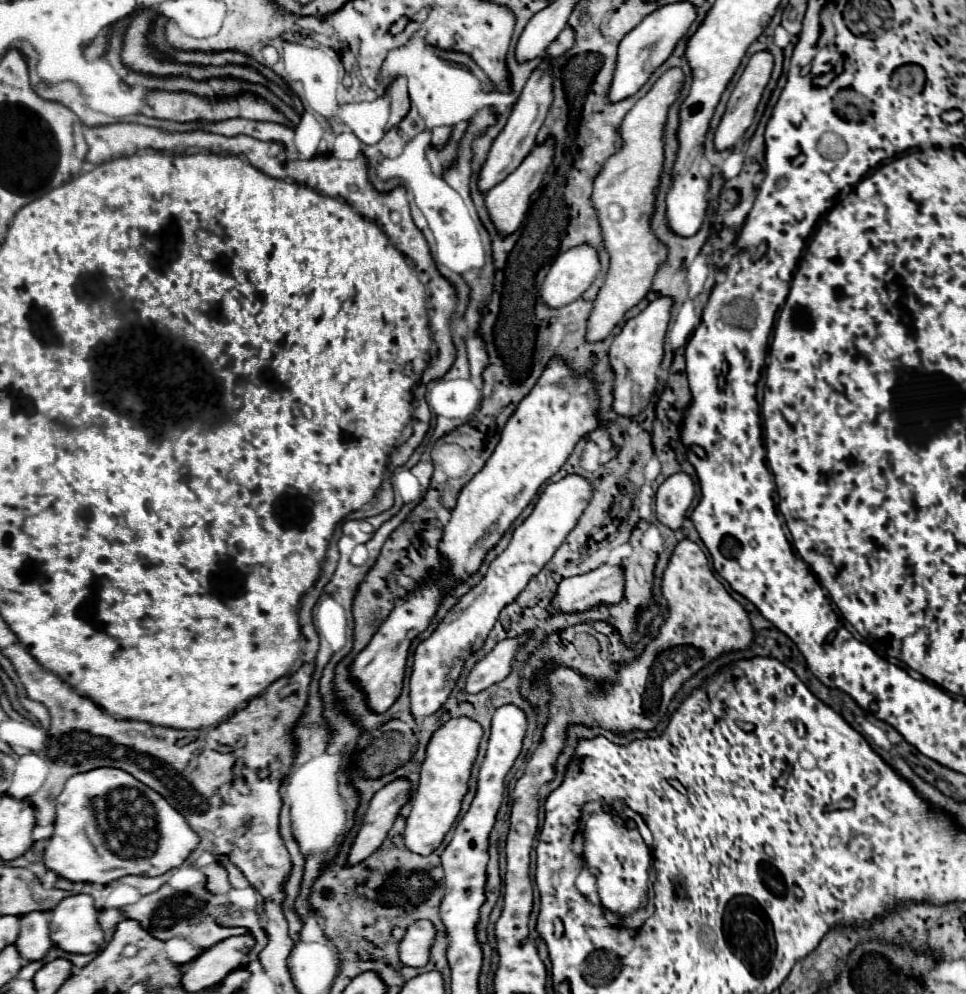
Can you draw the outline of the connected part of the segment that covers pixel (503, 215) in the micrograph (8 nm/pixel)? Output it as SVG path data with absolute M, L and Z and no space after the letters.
M553 142L535 146L531 150L529 158L525 158L525 162L513 174L509 174L509 178L505 178L505 182L497 184L493 190L489 190L489 194L485 194L485 208L491 216L491 222L495 224L497 232L499 232L499 236L511 236L521 226L525 212L529 208L529 198L539 188L551 160L553 160Z

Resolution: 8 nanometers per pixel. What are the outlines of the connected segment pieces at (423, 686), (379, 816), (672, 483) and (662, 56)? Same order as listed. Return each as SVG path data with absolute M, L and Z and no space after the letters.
M575 474L549 484L539 496L533 514L515 528L509 546L489 564L487 574L481 578L481 582L459 598L459 602L447 612L447 616L429 638L419 642L413 654L413 668L409 678L413 718L431 716L445 704L449 692L453 690L453 682L457 682L461 666L465 664L465 658L469 658L473 650L479 650L483 646L487 634L499 618L499 612L509 602L513 602L527 586L527 582L551 560L555 550L567 538L569 530L573 530L573 526L577 524L579 516L589 504L591 494L593 488L589 486L589 480Z
M395 780L381 788L369 802L369 808L363 816L363 824L355 836L351 852L345 860L345 866L355 866L363 862L373 850L381 846L385 834L389 832L397 812L409 800L409 784L407 780Z
M679 472L669 476L659 486L654 496L657 520L671 530L679 530L693 502L693 496L695 496L695 486L687 474Z
M675 2L657 8L653 14L649 14L637 28L633 28L619 44L617 50L617 62L615 62L615 72L613 80L607 90L609 102L621 102L629 96L633 96L651 76L655 68L659 68L673 52L677 40L687 32L687 28L695 20L695 10L689 6L689 2Z

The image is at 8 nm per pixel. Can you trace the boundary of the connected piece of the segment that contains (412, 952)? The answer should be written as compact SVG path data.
M417 920L399 940L399 960L403 966L421 968L429 962L429 948L435 938L435 928L429 920Z

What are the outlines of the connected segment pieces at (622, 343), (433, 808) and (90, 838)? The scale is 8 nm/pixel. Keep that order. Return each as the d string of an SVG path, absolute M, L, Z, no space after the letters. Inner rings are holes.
M657 298L651 302L641 314L627 320L621 332L613 338L609 350L609 368L615 374L613 378L613 412L619 416L633 418L645 410L649 398L655 392L657 384L657 368L663 360L663 340L669 324L669 312L673 302L669 298Z
M451 718L433 732L427 754L419 770L419 788L413 798L411 814L405 820L403 828L403 844L409 852L419 856L429 856L451 830L459 810L463 796L467 794L467 782L471 774L471 766L477 756L477 748L481 742L483 730L471 718Z
M101 768L85 774L75 774L67 780L63 792L57 796L57 820L55 832L45 846L45 866L59 878L69 882L97 882L109 884L127 874L161 876L171 868L181 866L189 854L197 848L199 836L191 830L173 806L161 794L141 784L131 774L117 768Z

